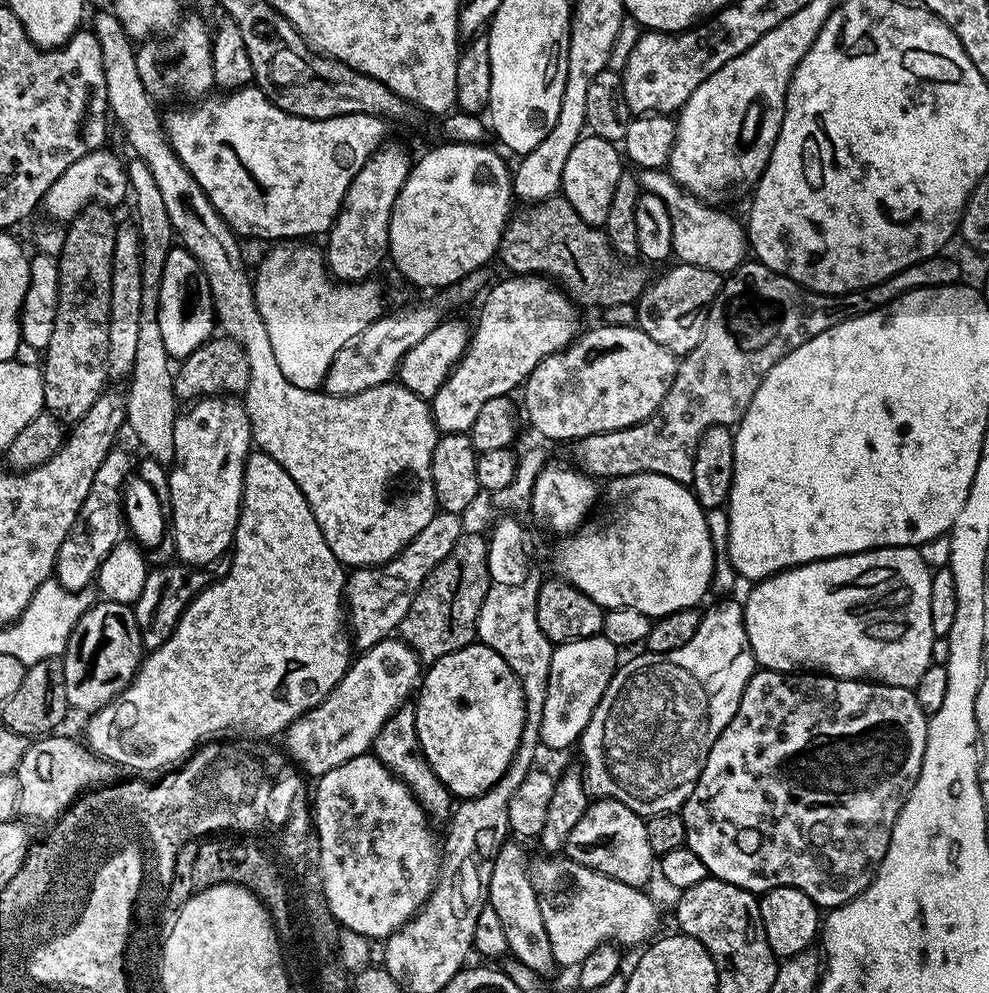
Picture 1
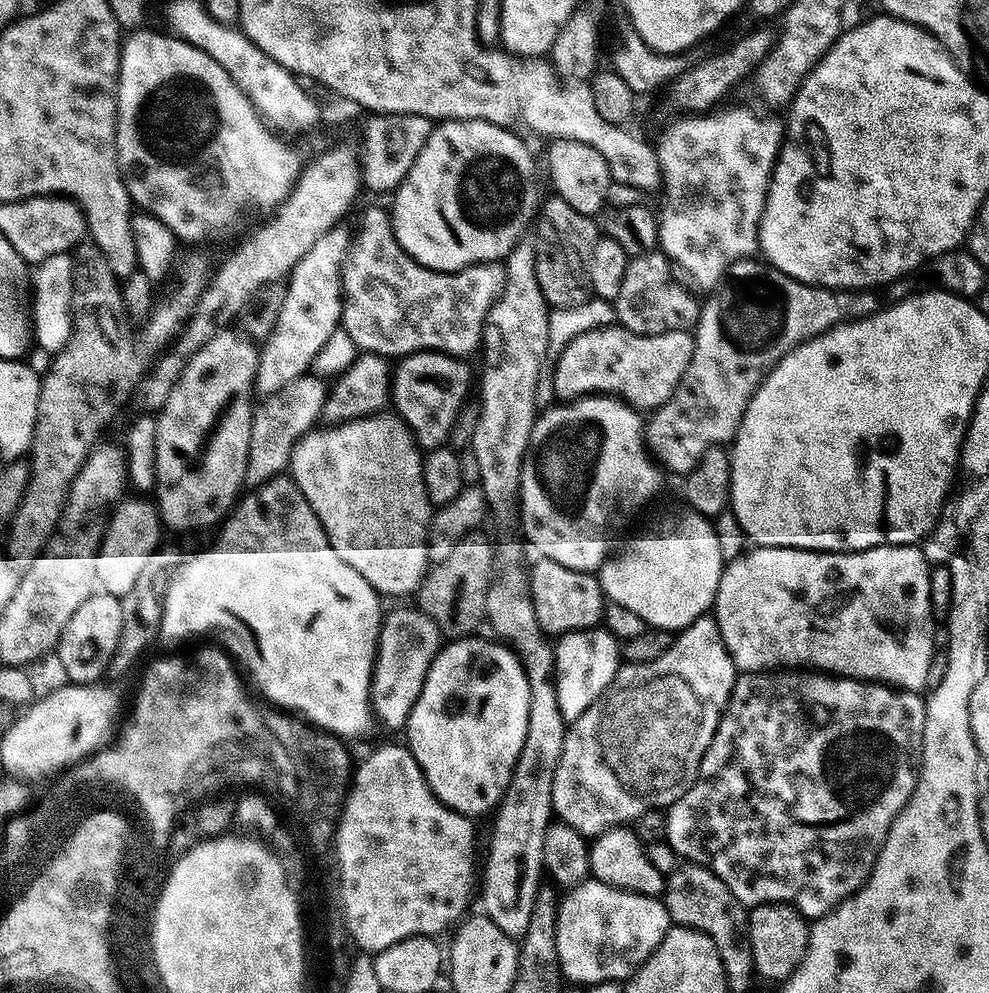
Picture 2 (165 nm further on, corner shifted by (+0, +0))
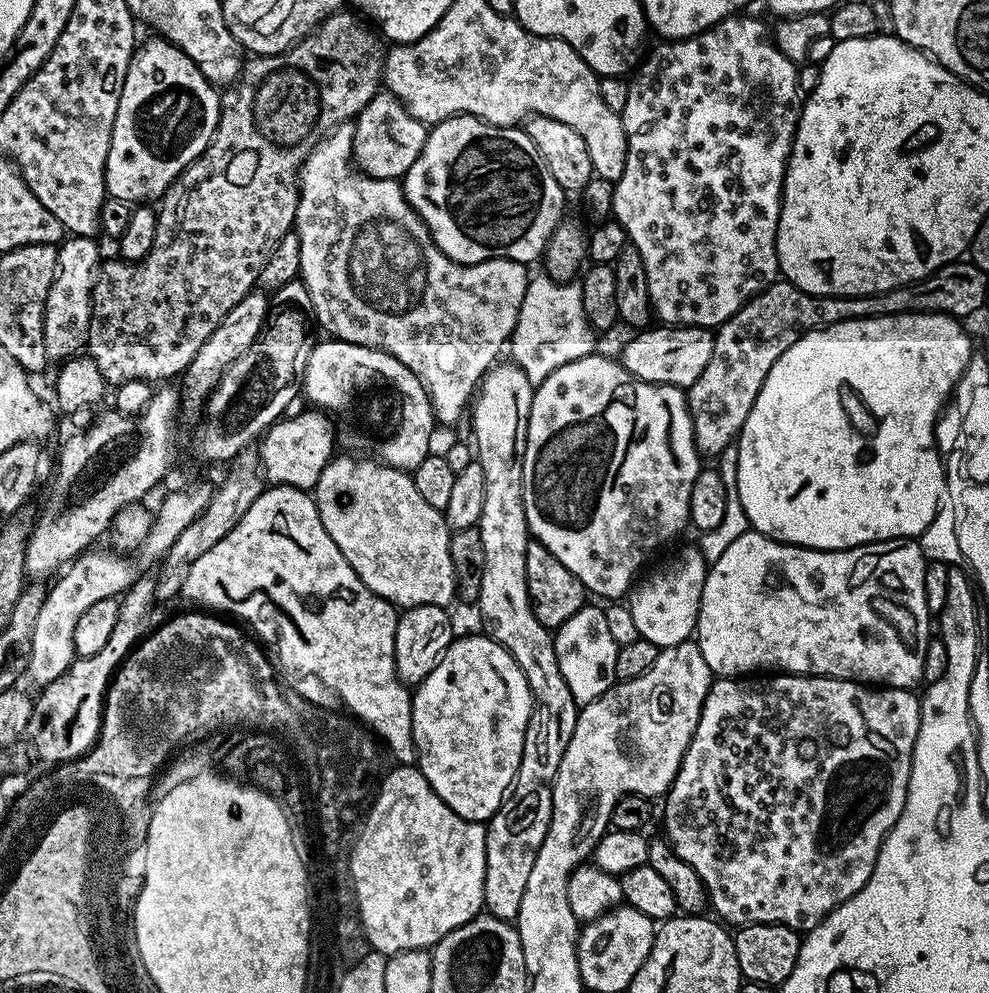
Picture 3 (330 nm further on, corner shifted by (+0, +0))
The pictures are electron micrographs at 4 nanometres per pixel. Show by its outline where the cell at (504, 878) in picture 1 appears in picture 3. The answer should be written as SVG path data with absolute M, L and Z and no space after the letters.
M500 362L489 368L484 379L478 385L478 391L475 393L474 399L470 404L470 416L472 412L472 436L476 439L474 443L474 460L475 463L482 466L482 474L486 478L486 499L482 502L482 518L478 525L480 537L482 538L482 550L486 554L486 566L482 570L482 578L480 579L480 598L478 607L480 607L480 620L484 623L482 628L483 635L489 636L491 640L497 640L500 645L507 650L514 658L514 662L518 662L518 666L522 670L522 674L526 678L526 682L530 686L530 694L532 695L532 717L526 726L526 738L524 739L524 749L522 750L522 758L520 765L516 771L516 777L512 780L512 787L508 789L508 795L500 804L500 808L494 813L492 819L487 821L486 827L486 878L484 879L484 908L491 915L498 917L499 920L515 921L518 914L518 906L522 906L522 894L526 890L526 878L530 878L530 869L534 867L534 858L538 858L538 850L542 846L542 842L548 833L550 826L550 818L552 817L552 779L558 774L558 766L562 762L562 754L566 754L566 746L570 746L570 738L574 734L574 726L576 725L576 717L578 715L578 705L574 702L574 694L570 694L570 686L566 686L566 678L562 678L562 670L558 670L558 654L556 653L556 641L553 633L549 629L542 626L542 622L538 622L538 618L534 618L534 610L530 602L530 594L526 586L526 546L530 543L530 533L528 523L526 522L526 506L524 505L524 487L522 486L522 470L524 469L524 455L526 454L526 434L528 433L528 423L530 422L530 406L532 405L532 393L534 385L526 378L526 374L522 374L522 370L516 364L511 362Z

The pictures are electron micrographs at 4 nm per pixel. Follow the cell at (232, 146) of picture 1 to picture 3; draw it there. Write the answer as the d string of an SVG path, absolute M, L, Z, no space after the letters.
M155 39L148 40L145 44L143 41L132 54L132 61L126 70L126 82L118 98L118 114L114 118L112 137L106 154L105 193L111 199L122 200L129 206L159 201L173 180L181 176L190 166L190 162L194 162L208 149L209 142L216 135L216 124L220 120L221 93L181 48L166 39Z

